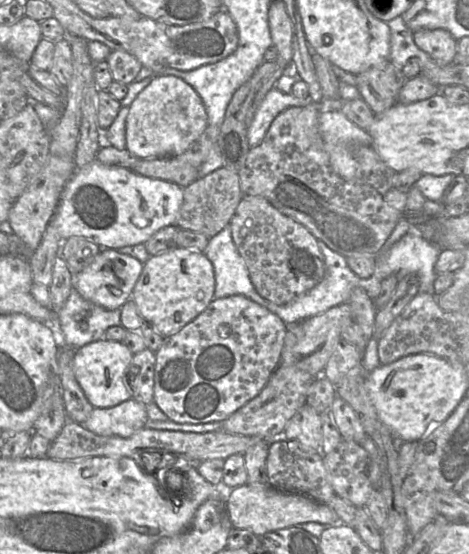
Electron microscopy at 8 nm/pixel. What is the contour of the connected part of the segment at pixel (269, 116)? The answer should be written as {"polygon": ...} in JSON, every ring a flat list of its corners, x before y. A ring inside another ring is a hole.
{"polygon":[[276,87,268,91,259,104,247,129,247,140,250,148,258,146,279,113,289,107,305,106,311,102,310,97,299,100,291,93,285,94]]}

